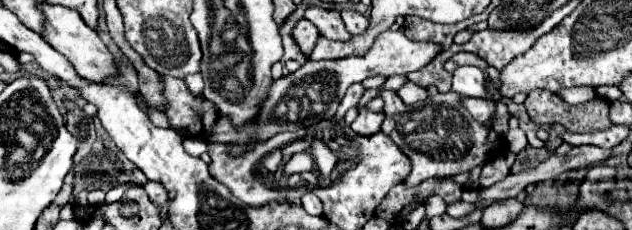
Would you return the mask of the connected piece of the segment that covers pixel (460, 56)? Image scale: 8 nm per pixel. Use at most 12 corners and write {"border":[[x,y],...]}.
{"border":[[457,52],[445,62],[445,70],[453,72],[459,66],[471,64],[484,72],[485,83],[491,81],[485,62],[475,54]]}

